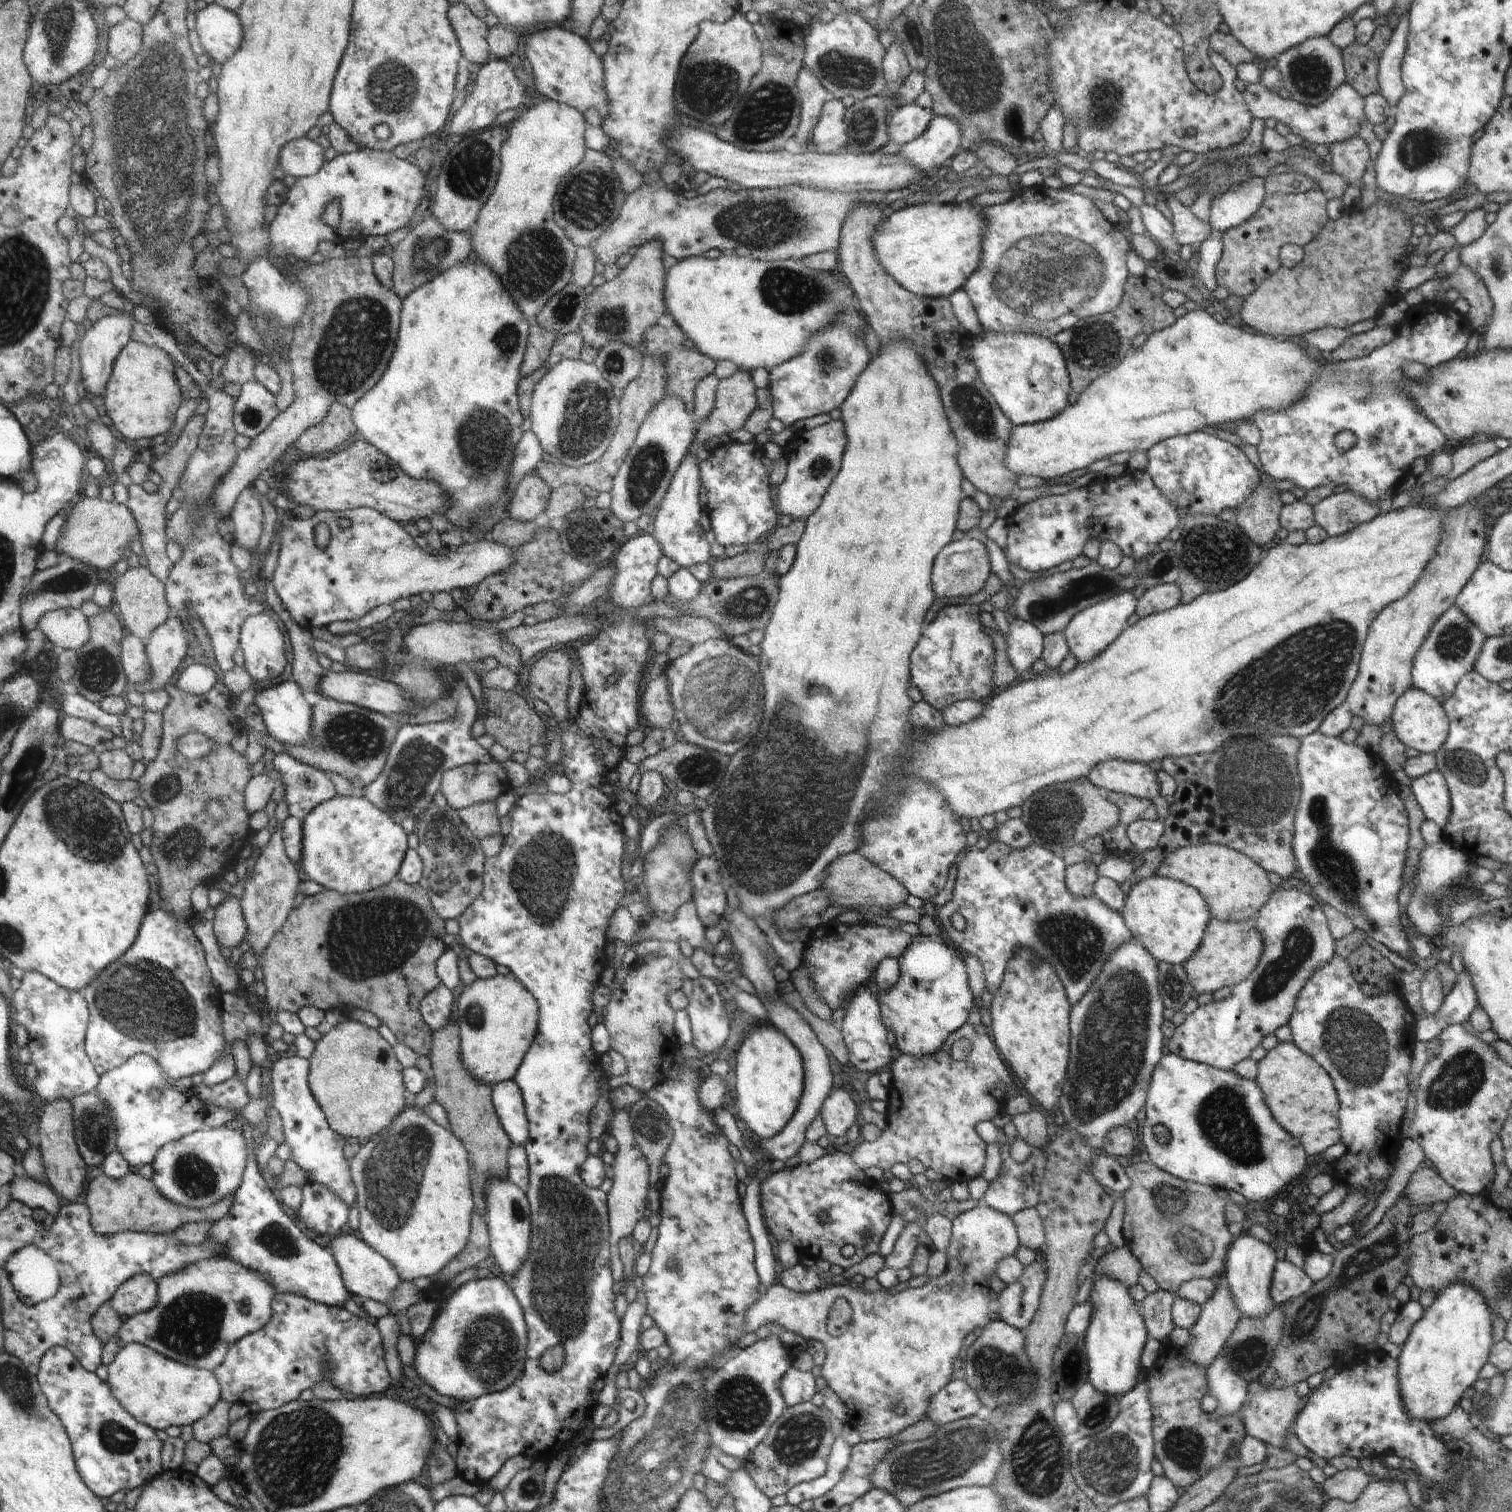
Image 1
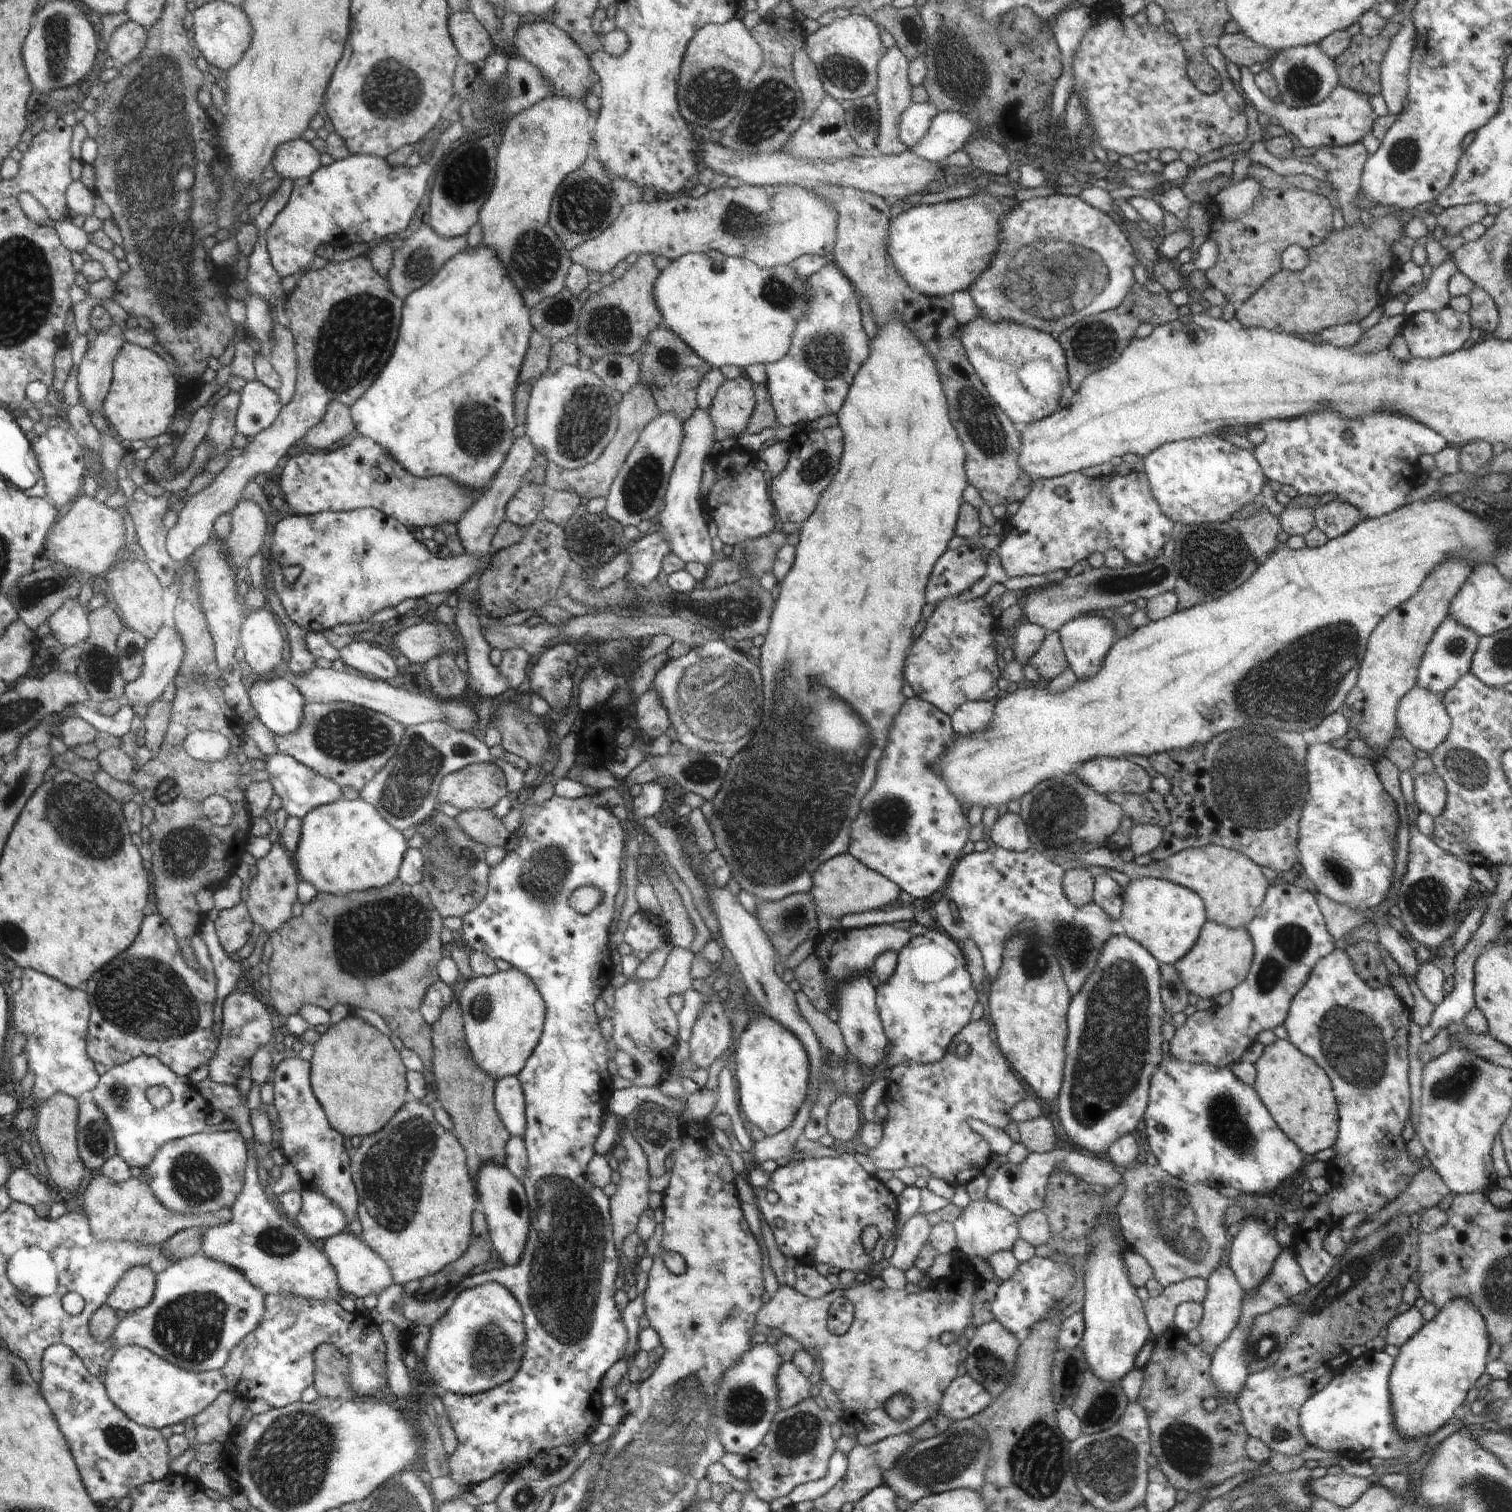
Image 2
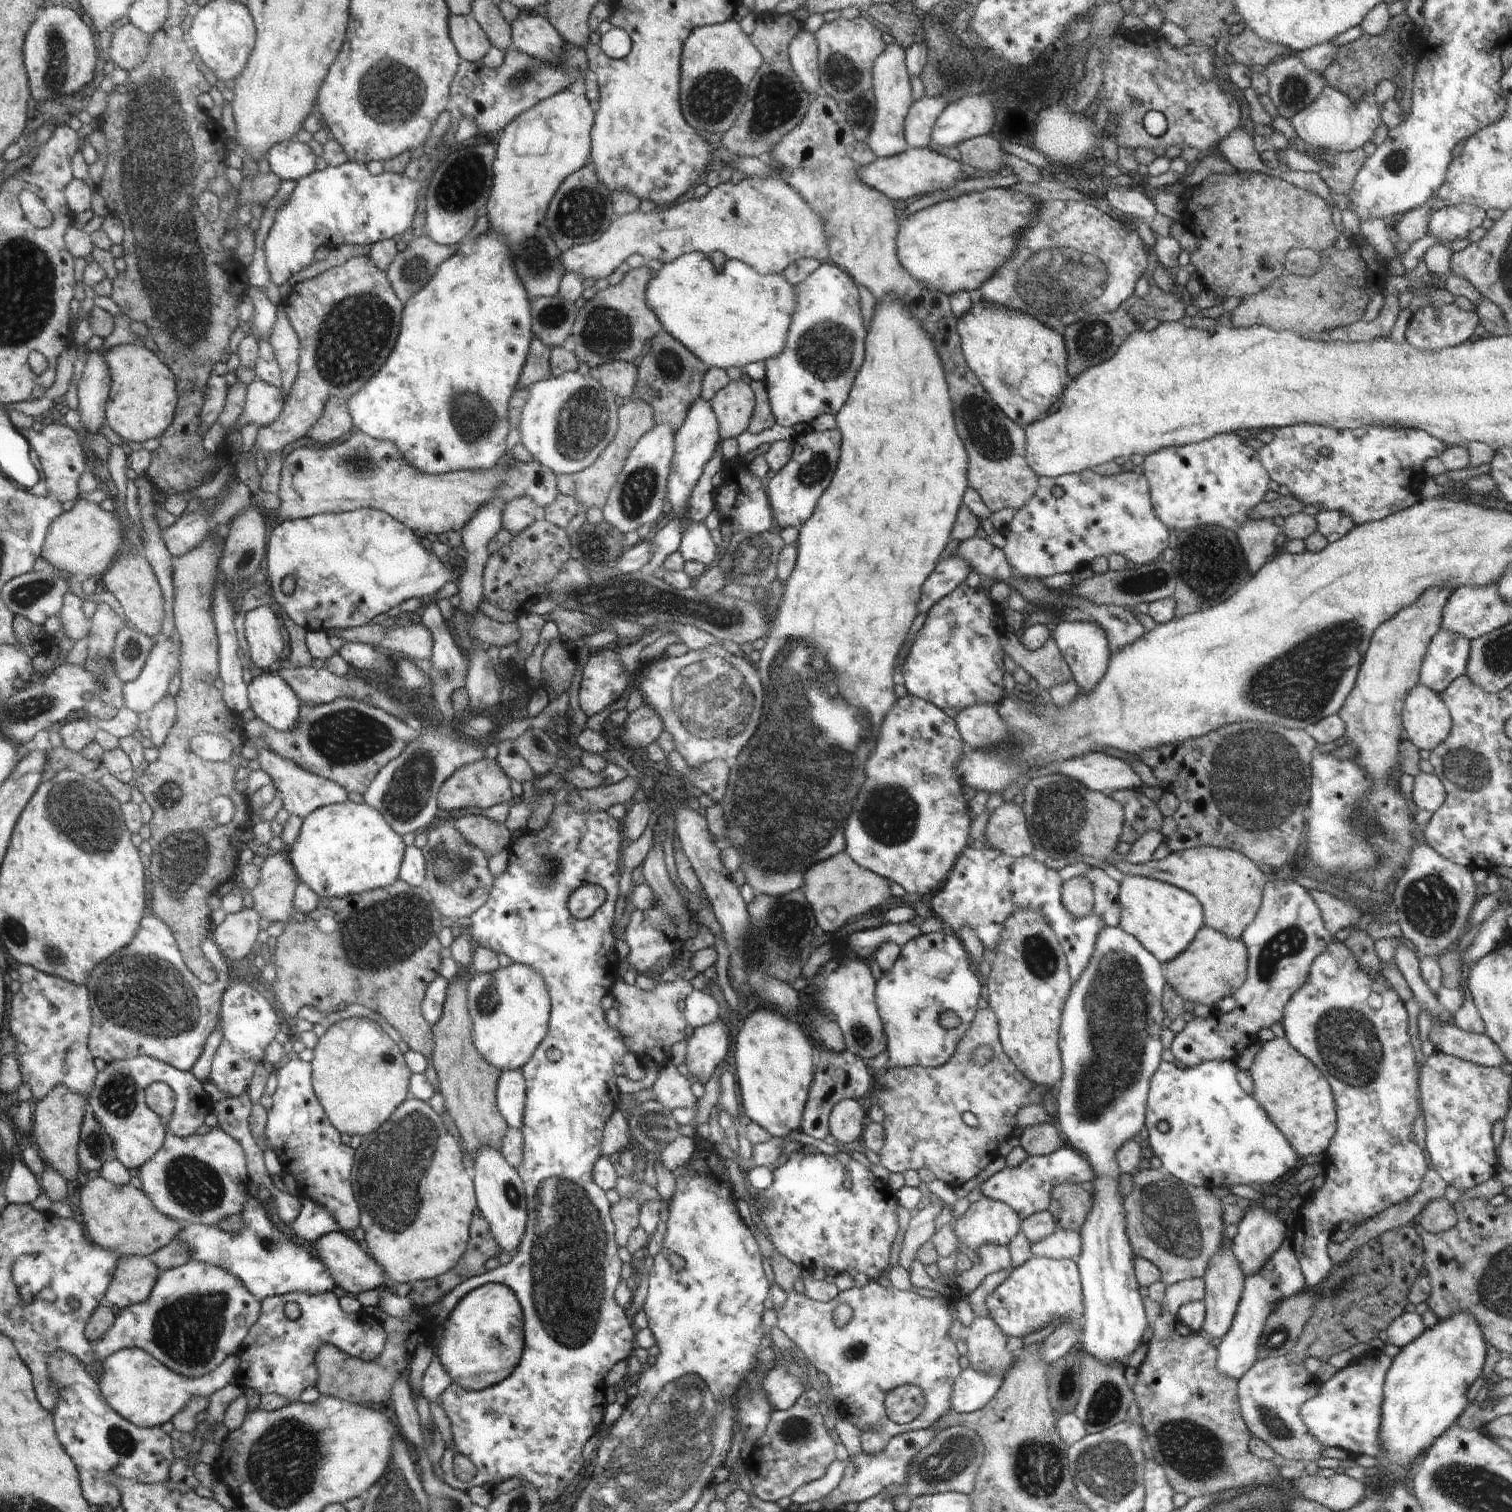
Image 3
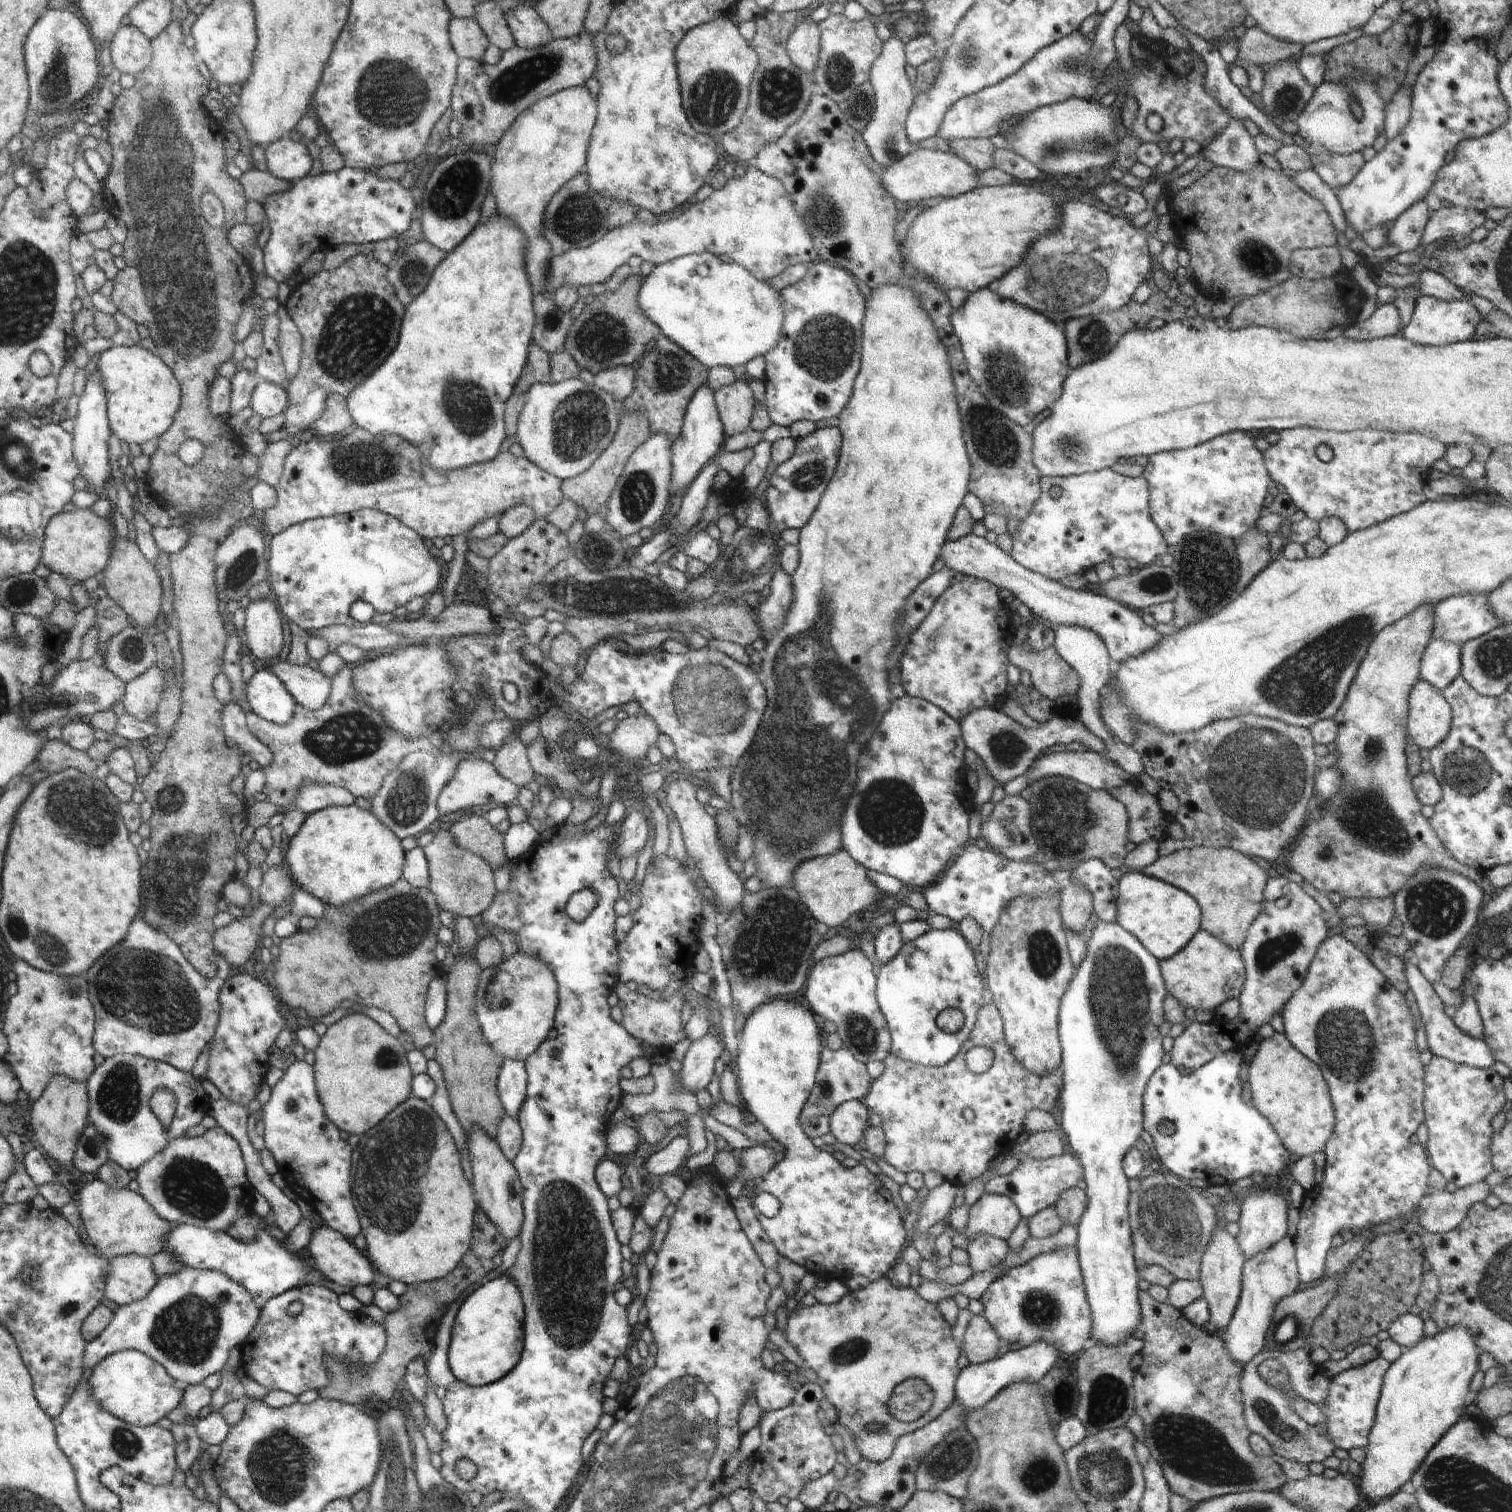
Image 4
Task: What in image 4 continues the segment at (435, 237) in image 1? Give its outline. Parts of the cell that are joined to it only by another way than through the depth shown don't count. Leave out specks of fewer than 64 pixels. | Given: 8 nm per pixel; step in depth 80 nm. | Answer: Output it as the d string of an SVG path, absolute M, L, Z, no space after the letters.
M416 237L416 243L406 241L405 250L388 270L388 279L398 292L403 307L412 304L432 280L434 269L444 260L447 252L428 241Z

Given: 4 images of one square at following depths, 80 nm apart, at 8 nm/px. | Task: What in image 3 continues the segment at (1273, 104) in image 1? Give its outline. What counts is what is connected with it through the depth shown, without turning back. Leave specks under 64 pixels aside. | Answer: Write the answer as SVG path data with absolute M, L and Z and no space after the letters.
M1326 85L1310 106L1298 111L1288 120L1297 136L1304 140L1309 149L1350 152L1363 148L1364 144L1372 140L1374 130L1380 124L1381 114L1376 106L1374 94L1364 95L1353 102L1339 89Z

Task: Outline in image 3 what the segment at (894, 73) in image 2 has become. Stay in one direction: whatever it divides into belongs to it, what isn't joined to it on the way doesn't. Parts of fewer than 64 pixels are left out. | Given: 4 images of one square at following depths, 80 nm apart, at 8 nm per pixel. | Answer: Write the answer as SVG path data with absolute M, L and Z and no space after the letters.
M896 47L882 53L874 65L872 89L877 109L865 142L880 158L896 156L910 148L904 134L904 121L910 105L914 102L910 77L905 63L905 51Z

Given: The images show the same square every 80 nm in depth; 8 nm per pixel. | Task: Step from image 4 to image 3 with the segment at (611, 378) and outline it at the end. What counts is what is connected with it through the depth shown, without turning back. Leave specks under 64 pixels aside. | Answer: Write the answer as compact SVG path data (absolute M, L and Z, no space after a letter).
M610 361L590 369L590 376L623 401L630 400L637 379L637 365L632 361Z

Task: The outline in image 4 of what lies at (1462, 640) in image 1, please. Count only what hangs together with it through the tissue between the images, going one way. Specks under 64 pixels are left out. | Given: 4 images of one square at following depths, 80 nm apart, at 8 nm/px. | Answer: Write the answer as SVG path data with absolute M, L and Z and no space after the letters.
M1430 639L1421 656L1419 678L1443 691L1461 671L1461 645Z

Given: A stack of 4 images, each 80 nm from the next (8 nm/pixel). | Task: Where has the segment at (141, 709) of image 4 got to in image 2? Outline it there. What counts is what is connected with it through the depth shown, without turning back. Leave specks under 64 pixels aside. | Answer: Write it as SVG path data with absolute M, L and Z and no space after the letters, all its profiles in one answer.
M174 623L163 626L157 636L147 640L143 650L142 676L127 684L126 702L134 704L150 704L162 696L178 674L185 655L185 644Z

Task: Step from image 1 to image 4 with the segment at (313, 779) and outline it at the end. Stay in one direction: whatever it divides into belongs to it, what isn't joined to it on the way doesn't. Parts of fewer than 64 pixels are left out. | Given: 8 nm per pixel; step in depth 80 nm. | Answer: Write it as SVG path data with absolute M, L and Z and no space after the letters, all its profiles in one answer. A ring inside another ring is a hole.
M225 703L224 734L230 747L238 747L242 754L250 754L262 769L272 762L272 751L250 732L245 712L238 703ZM309 785L301 789L301 794L293 798L296 807L307 815L326 807L354 805L355 796L336 785Z

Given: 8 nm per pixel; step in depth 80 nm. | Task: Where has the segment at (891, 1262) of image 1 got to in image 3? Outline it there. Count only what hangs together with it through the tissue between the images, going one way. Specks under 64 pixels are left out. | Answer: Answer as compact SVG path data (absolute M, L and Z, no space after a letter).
M929 1192L917 1213L910 1219L909 1226L902 1242L898 1265L910 1270L916 1259L917 1248L930 1240L935 1233L934 1220L941 1214L942 1209L950 1208L938 1195Z

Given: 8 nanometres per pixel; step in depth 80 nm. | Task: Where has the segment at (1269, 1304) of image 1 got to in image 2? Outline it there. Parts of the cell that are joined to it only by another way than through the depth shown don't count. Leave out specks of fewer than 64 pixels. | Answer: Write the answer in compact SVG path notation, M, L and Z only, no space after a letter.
M1263 1217L1245 1219L1241 1223L1238 1234L1228 1244L1226 1259L1231 1266L1237 1281L1242 1285L1245 1295L1253 1293L1262 1279L1270 1272L1275 1258L1281 1251L1280 1244L1270 1233L1270 1226L1263 1220Z

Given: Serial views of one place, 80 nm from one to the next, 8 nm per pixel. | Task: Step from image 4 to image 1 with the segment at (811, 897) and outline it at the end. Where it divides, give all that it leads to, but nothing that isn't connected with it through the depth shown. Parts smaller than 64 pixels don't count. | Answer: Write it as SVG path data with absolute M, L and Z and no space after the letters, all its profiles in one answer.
M858 851L837 857L826 870L822 878L822 886L828 897L830 906L859 910L864 906L877 905L884 910L890 910L901 905L908 891L898 879L884 872L877 864L870 862Z

